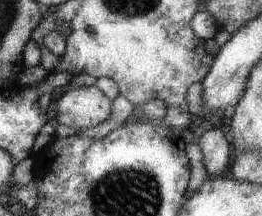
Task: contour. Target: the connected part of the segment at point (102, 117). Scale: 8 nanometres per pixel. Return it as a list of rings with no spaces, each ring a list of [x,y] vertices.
[[[96,86],[68,90],[56,103],[58,124],[82,129],[96,127],[113,115],[112,100]]]

